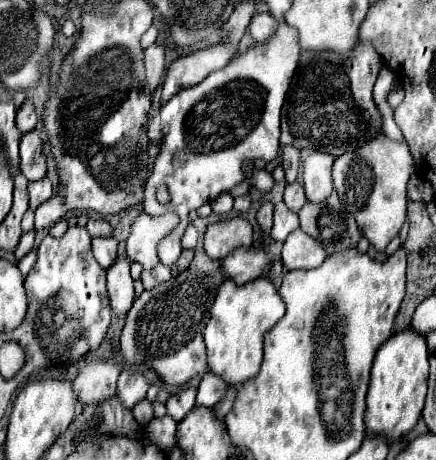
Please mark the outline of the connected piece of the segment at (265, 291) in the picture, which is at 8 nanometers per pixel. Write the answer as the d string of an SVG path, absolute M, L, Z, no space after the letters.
M268 277L236 285L226 279L216 295L212 317L204 329L204 343L208 353L208 369L222 377L228 385L242 385L244 381L256 377L262 363L262 341L264 335L284 317L284 301L278 289Z

